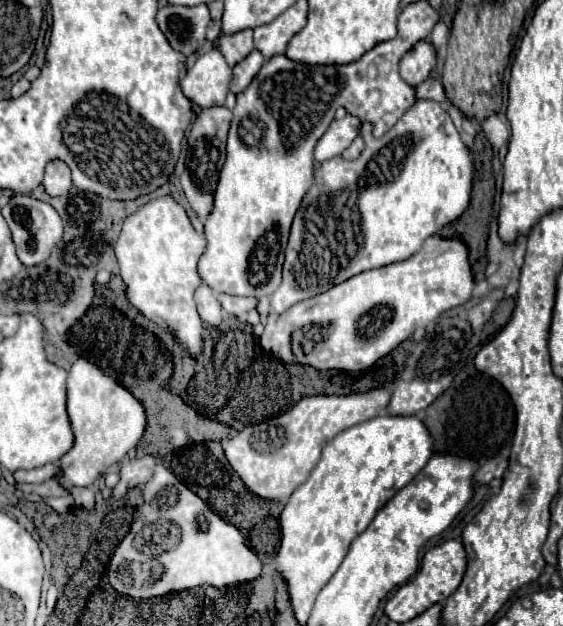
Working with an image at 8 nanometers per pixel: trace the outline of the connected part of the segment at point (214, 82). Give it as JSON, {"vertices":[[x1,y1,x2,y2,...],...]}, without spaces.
{"vertices":[[215,47,197,57,195,65,181,81,181,89,191,103,197,103,201,109,207,109,225,103,229,81,231,67,227,65,221,51]]}

